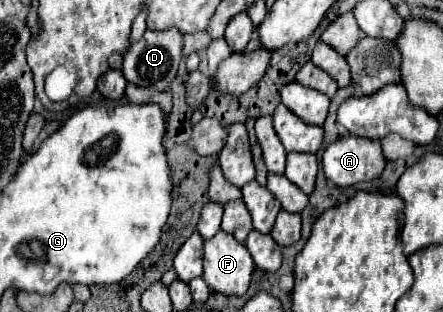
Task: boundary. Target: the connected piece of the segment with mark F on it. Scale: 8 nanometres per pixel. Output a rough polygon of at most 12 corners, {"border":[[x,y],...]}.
{"border":[[223,230],[205,240],[203,280],[227,296],[245,294],[255,262]]}

